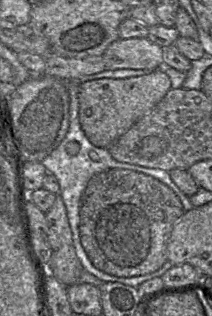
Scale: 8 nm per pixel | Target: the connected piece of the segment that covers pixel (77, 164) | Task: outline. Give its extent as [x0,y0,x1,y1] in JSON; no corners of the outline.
[41,81,194,288]

